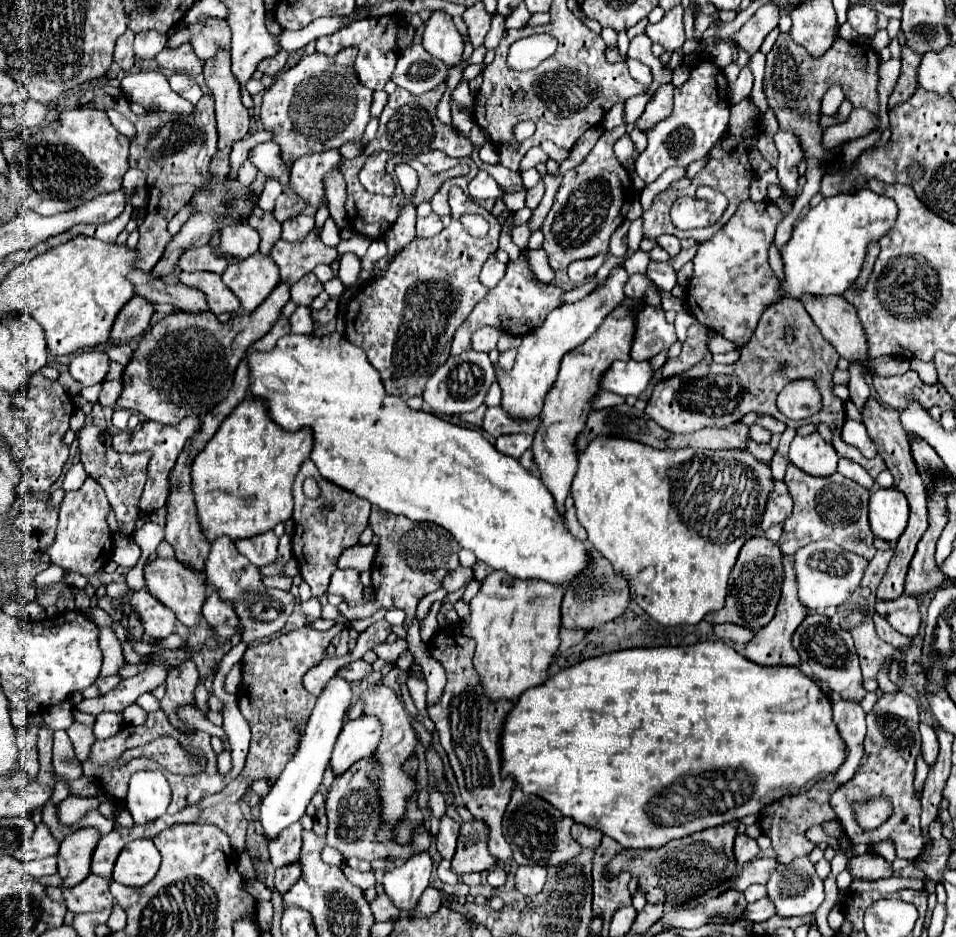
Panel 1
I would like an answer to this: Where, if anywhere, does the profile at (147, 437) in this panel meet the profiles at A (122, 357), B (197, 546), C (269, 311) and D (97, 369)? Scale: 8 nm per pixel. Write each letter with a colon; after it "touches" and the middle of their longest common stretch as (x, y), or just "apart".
A: apart
B: touches (170, 474)
C: touches (175, 423)
D: apart

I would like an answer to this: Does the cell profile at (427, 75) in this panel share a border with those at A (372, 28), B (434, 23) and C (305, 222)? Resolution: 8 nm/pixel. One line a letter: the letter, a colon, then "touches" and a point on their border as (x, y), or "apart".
A: touches (395, 65)
B: touches (434, 56)
C: apart

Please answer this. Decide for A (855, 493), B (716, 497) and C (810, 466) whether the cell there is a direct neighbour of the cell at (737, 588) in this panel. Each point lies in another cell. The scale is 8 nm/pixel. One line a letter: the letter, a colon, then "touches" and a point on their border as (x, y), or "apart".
A: touches (780, 549)
B: touches (729, 574)
C: apart

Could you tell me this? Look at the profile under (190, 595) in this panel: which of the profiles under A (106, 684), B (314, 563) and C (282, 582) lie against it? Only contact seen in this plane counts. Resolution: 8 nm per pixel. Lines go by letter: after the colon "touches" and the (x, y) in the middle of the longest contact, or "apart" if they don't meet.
A: apart
B: apart
C: apart

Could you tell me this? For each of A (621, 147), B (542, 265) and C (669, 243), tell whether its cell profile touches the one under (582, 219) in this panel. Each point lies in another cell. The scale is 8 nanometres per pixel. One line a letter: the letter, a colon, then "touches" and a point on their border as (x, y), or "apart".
A: touches (617, 157)
B: touches (548, 260)
C: apart

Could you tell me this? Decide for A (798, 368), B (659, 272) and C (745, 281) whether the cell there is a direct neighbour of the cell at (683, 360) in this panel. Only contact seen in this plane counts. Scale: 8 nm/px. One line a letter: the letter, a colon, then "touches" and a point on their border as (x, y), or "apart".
A: touches (684, 370)
B: apart
C: touches (705, 325)

